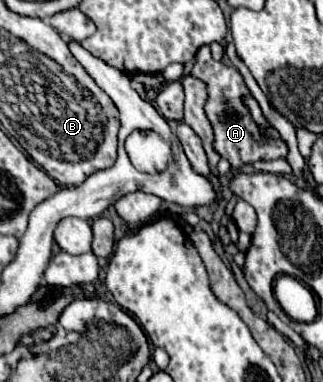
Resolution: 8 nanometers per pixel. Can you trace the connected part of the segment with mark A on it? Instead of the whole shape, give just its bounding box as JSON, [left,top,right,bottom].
[189,45,287,169]

